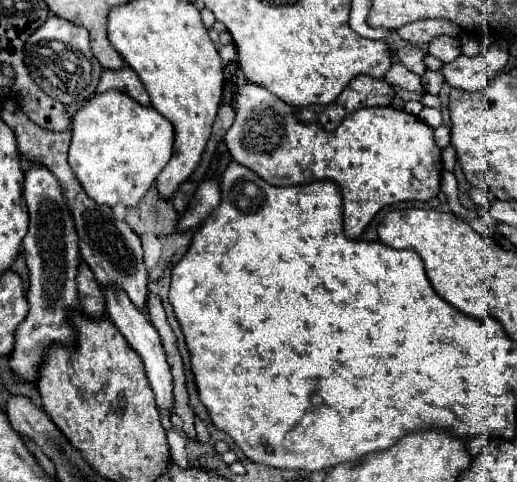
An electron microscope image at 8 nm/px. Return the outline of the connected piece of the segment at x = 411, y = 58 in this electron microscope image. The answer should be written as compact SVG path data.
M407 45L407 47L401 47L399 51L397 51L397 55L399 55L399 61L409 69L409 71L413 71L413 73L417 73L417 75L421 75L423 71L425 71L425 53L421 51L421 49L417 49L417 47L413 47L413 45Z

